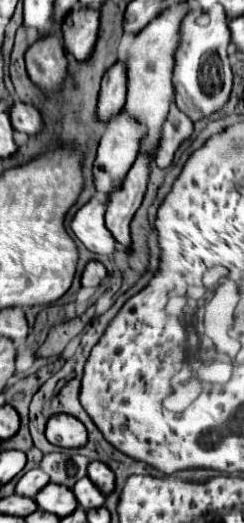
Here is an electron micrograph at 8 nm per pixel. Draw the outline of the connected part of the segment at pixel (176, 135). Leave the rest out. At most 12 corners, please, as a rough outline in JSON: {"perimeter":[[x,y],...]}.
{"perimeter":[[171,103],[155,163],[165,169],[193,133],[191,119]]}

